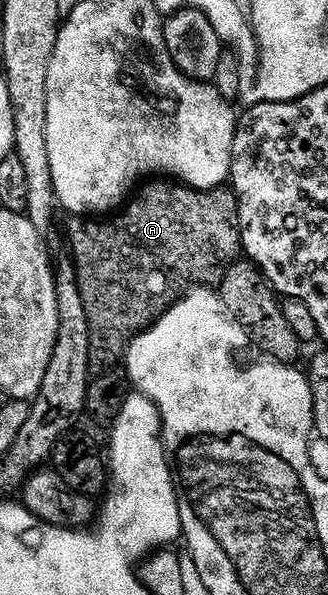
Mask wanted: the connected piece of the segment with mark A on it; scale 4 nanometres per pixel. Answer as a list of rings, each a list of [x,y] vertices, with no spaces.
[[[149,180],[144,185],[138,198],[130,197],[127,205],[112,216],[73,216],[65,226],[83,312],[87,312],[89,368],[93,372],[116,367],[113,365],[122,361],[130,338],[152,326],[190,288],[209,288],[220,283],[223,272],[242,253],[237,198],[232,189],[219,185],[211,190],[195,190],[173,180]]]

